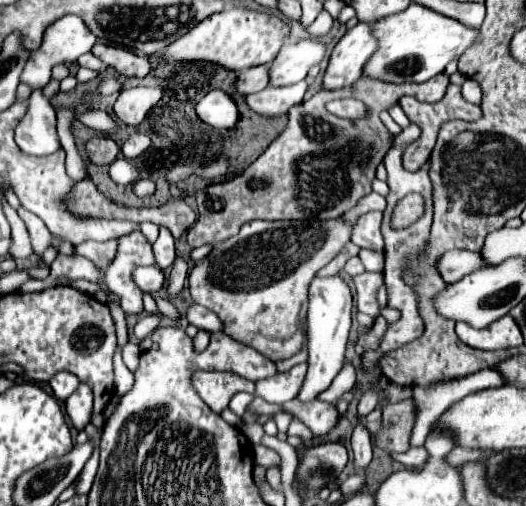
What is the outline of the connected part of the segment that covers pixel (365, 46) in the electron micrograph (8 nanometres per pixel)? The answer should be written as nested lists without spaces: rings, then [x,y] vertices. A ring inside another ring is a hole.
[[[359,22],[337,42],[331,52],[331,60],[323,78],[323,86],[329,90],[355,84],[361,74],[367,58],[377,50],[377,38],[369,22]]]

